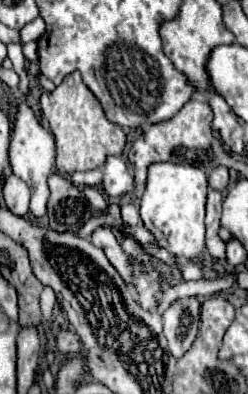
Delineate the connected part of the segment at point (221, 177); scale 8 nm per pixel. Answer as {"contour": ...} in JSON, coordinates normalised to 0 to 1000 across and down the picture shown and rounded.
{"contour":[[[895,419],[863,424],[863,429],[847,434],[847,444],[839,444],[839,470],[847,470],[855,480],[895,485],[895,480],[919,470],[919,429],[895,424]]]}

